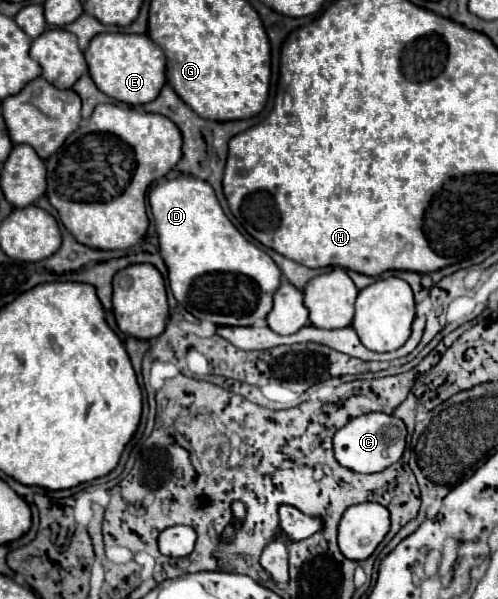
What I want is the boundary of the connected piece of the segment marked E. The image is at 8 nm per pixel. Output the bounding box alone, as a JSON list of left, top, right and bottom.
[84,34,166,106]

